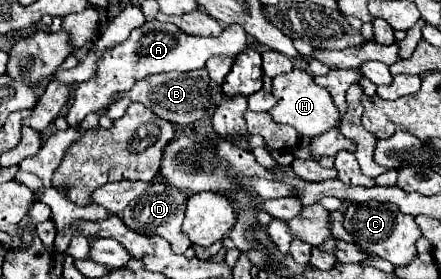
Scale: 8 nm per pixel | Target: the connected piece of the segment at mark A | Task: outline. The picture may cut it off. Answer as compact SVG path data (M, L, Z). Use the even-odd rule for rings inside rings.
M156 19L150 23L144 23L142 27L134 29L126 41L106 51L106 57L102 57L102 61L98 63L98 73L90 81L74 89L72 105L66 113L68 125L78 125L90 111L110 107L116 101L114 93L128 91L134 85L134 81L146 75L162 73L162 71L184 73L192 69L202 69L204 63L214 55L234 57L244 49L246 49L246 31L240 25L224 27L224 31L218 37L196 37L196 35L184 33L174 23L160 23Z

